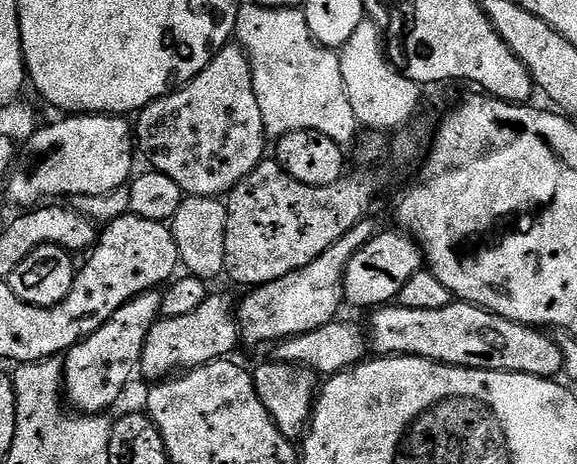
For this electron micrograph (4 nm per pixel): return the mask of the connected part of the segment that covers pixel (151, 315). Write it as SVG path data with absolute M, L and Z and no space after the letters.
M154 290L131 299L122 305L122 309L118 309L118 313L114 313L114 317L110 317L106 325L102 325L102 329L90 333L90 337L86 337L76 347L71 347L63 356L66 399L77 412L104 415L119 401L132 374L137 374L142 349L152 324L161 318L160 296L161 292Z

